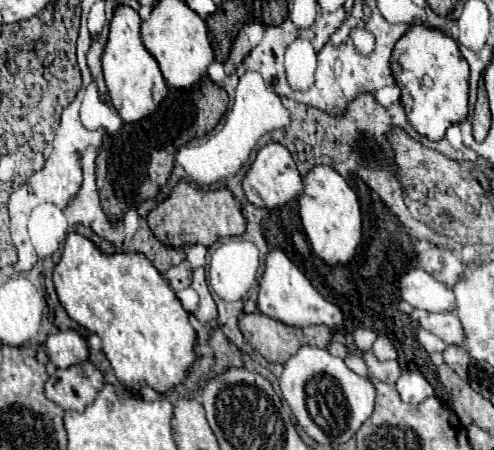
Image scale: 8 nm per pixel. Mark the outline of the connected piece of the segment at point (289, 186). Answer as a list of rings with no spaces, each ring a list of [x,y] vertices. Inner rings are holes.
[[[270,141],[268,145],[264,145],[258,151],[256,159],[252,161],[250,169],[244,175],[242,187],[244,187],[246,199],[250,203],[272,209],[272,207],[282,207],[284,203],[288,203],[290,199],[296,199],[302,193],[302,177],[296,169],[296,163],[294,163],[292,155],[288,153],[288,149],[284,149],[284,145],[280,145],[276,141]]]

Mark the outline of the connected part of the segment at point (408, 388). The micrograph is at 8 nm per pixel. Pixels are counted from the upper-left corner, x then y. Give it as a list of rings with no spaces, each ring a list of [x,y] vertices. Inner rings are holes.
[[[404,371],[396,381],[396,387],[400,397],[412,405],[422,403],[426,397],[434,397],[432,385],[418,371]]]

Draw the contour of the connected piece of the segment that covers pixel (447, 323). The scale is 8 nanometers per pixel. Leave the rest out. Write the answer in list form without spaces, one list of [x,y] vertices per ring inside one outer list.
[[[414,309],[410,313],[410,319],[440,337],[448,345],[462,345],[464,341],[462,325],[454,313],[428,313],[424,309]]]

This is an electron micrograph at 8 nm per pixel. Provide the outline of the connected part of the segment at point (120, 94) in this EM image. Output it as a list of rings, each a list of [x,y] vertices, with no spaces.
[[[116,5],[114,17],[110,21],[108,41],[102,53],[102,69],[112,105],[126,123],[140,121],[154,113],[160,101],[166,97],[168,87],[156,65],[156,59],[148,53],[140,37],[140,15],[130,5]]]

